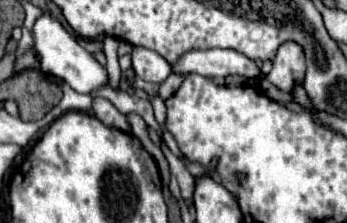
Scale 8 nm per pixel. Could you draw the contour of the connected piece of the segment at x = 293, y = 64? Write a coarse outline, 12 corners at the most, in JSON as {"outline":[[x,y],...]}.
{"outline":[[295,43],[281,45],[267,75],[293,93],[305,77],[305,55]]}

